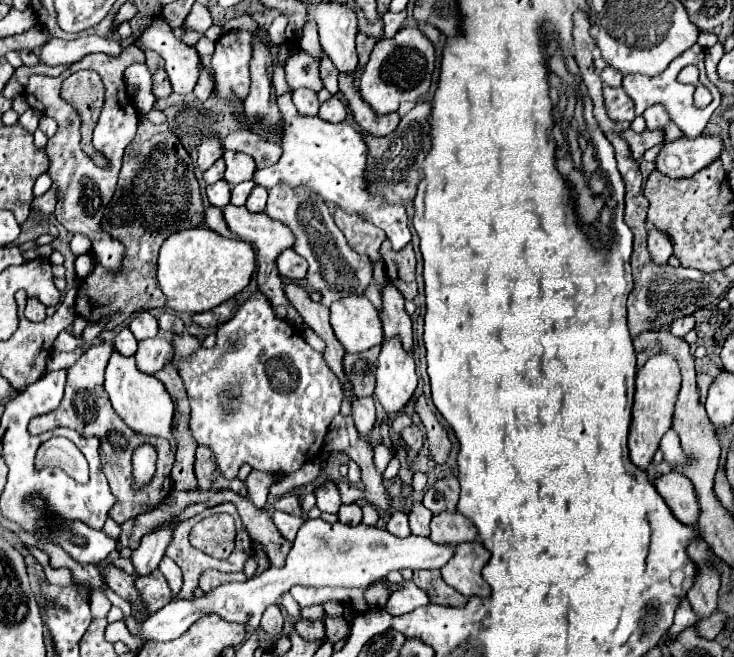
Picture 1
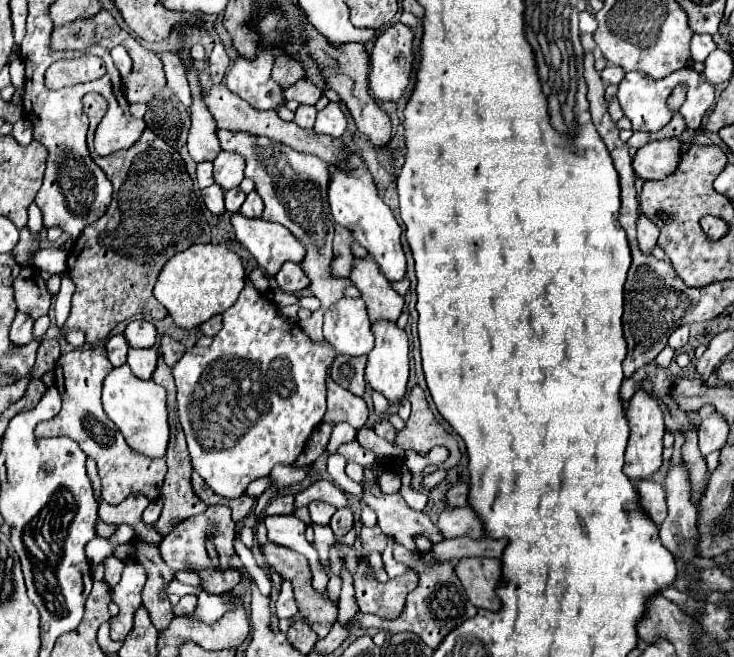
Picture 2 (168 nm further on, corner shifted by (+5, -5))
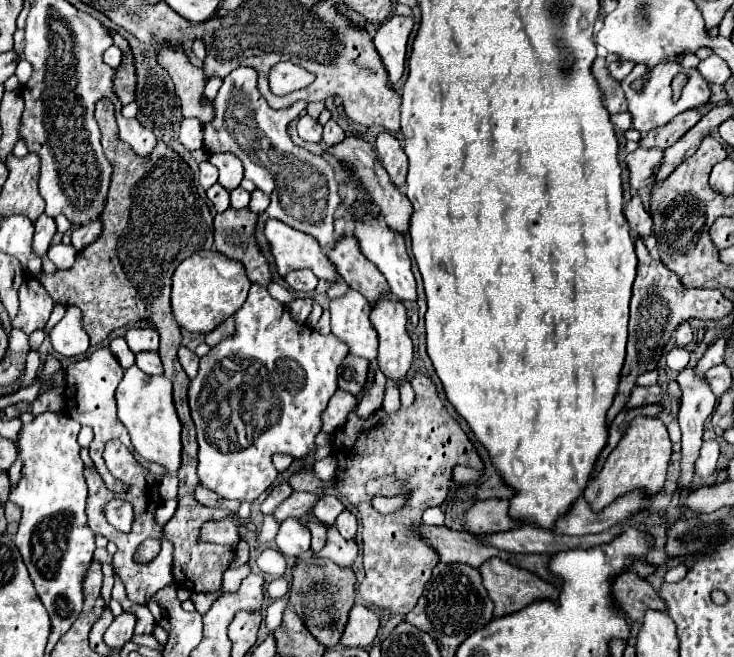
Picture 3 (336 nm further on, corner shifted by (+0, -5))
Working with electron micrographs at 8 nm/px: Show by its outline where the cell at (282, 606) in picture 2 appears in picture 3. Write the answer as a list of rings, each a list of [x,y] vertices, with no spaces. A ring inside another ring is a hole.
[[[282,597],[274,603],[270,603],[268,611],[266,611],[266,627],[268,631],[274,631],[276,627],[280,627],[282,623],[282,615],[284,615],[284,609],[290,605],[290,599],[288,597]]]

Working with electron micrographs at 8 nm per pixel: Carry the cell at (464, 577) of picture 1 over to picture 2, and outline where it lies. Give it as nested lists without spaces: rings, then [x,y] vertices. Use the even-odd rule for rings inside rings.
[[[461,559],[455,567],[457,577],[461,579],[469,601],[479,609],[499,611],[501,601],[495,593],[501,581],[501,559]]]

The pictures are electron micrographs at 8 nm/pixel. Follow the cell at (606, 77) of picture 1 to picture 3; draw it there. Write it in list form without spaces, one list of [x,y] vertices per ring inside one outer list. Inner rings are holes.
[[[616,61],[616,63],[610,63],[608,65],[608,71],[610,71],[610,75],[616,81],[622,81],[632,69],[634,69],[634,63],[632,61]]]

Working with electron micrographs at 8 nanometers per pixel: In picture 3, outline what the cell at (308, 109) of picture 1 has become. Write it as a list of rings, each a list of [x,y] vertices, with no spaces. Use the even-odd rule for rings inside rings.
[[[302,115],[300,121],[298,121],[298,135],[304,141],[318,143],[322,139],[322,125],[318,123],[318,119],[314,119],[310,115]]]

